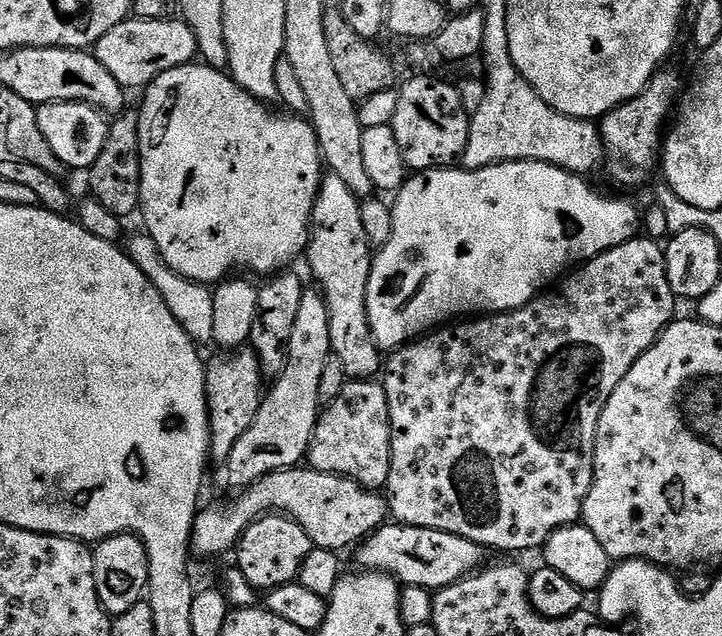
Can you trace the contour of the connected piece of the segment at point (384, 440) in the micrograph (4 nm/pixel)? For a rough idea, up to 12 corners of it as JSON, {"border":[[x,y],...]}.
{"border":[[379,379],[342,386],[307,463],[380,490],[392,427]]}

